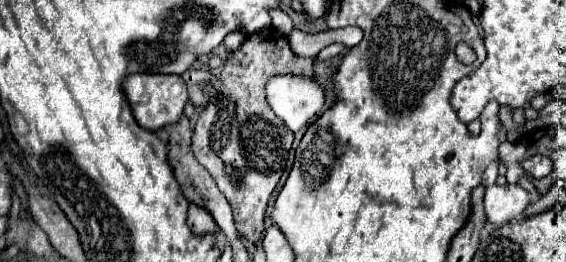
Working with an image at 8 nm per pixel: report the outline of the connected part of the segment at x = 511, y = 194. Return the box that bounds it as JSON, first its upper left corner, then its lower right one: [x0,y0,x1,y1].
[485,184,529,224]

